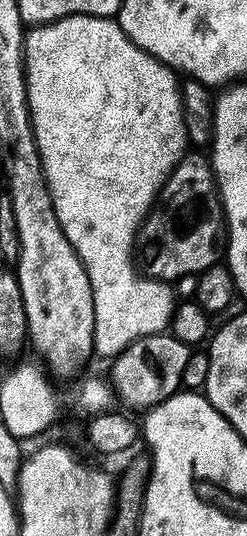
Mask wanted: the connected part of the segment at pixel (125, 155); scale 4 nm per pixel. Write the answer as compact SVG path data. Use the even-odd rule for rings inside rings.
M67 16L61 20L52 20L48 24L38 24L27 29L24 38L24 81L28 87L28 115L32 121L32 133L36 139L36 149L44 167L44 181L48 183L61 230L65 232L70 246L77 252L86 274L89 275L93 288L95 355L115 358L128 344L133 344L143 336L155 336L163 333L171 325L174 299L167 283L151 279L138 271L134 263L134 245L145 216L152 210L161 188L168 181L168 176L186 155L188 135L184 129L184 107L180 101L181 81L177 73L165 66L161 60L155 60L146 50L142 50L127 34L120 29L115 19L107 16Z

